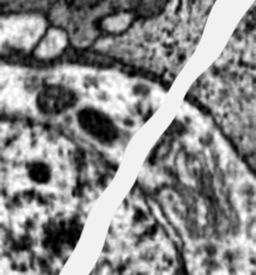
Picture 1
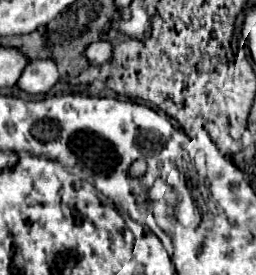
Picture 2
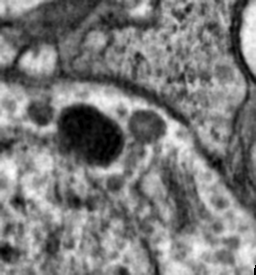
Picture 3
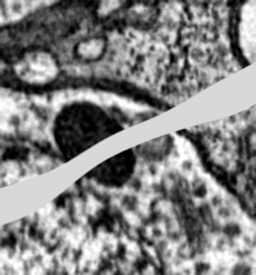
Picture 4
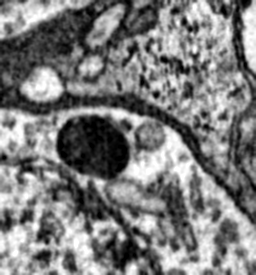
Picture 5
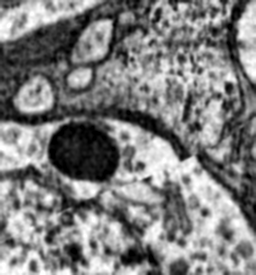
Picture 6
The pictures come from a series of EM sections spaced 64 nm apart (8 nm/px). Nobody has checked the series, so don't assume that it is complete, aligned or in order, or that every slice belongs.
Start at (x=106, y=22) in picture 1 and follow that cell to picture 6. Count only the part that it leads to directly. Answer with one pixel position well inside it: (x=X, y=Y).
(x=81, y=78)

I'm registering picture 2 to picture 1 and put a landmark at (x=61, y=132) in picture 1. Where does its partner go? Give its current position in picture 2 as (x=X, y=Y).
(x=58, y=160)

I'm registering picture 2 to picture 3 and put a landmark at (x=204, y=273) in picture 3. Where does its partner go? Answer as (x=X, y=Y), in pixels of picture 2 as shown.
(x=222, y=271)

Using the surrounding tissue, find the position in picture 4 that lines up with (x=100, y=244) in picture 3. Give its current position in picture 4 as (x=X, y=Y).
(x=118, y=266)

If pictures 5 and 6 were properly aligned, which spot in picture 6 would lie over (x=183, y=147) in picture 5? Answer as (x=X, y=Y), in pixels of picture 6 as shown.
(x=177, y=151)

